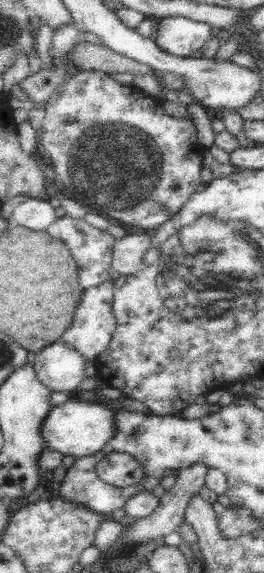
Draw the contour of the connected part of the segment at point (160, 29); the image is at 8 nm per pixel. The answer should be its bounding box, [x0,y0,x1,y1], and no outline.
[154,17,214,58]

